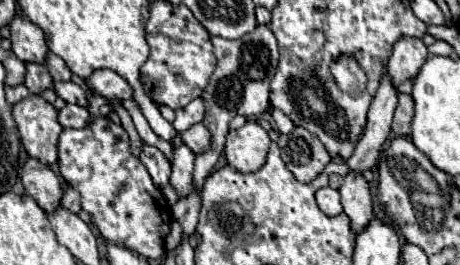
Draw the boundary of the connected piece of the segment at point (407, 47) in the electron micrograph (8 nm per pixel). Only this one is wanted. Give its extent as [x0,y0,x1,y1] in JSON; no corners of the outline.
[388,38,428,88]

